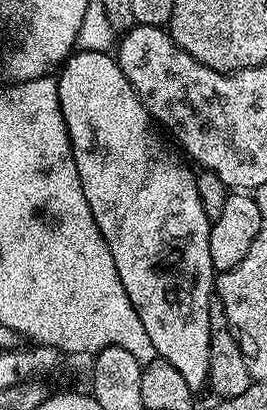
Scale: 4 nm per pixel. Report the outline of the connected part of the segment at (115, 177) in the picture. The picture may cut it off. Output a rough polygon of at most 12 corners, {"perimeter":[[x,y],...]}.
{"perimeter":[[109,52],[58,101],[157,356],[208,387],[212,223]]}

